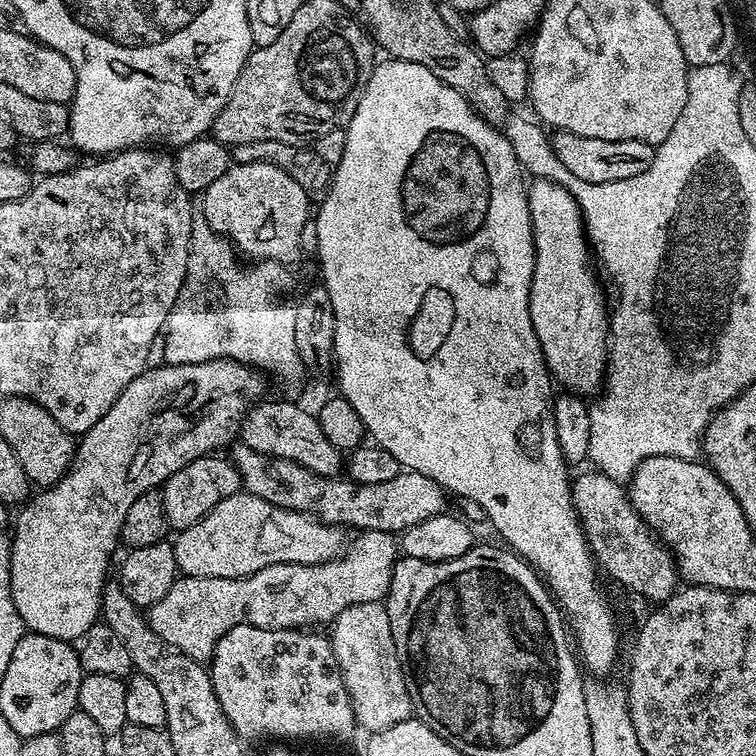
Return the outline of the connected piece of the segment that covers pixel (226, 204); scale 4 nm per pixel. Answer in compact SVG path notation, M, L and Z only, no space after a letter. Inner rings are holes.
M250 162L249 164L232 164L217 181L202 193L204 209L202 215L205 222L216 231L221 238L227 237L235 247L237 253L249 256L252 260L273 260L276 266L288 266L300 252L300 239L304 236L304 227L309 227L310 212L308 204L310 198L286 170L266 162Z

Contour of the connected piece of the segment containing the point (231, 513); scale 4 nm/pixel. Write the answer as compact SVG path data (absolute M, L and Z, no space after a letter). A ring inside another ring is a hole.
M246 491L222 498L210 514L175 537L172 549L183 575L237 580L275 564L327 564L346 551L345 529L323 524L306 512L279 508Z

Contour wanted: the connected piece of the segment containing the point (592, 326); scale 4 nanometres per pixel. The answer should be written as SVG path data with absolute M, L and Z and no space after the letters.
M536 178L528 188L528 205L532 219L532 233L536 247L534 274L530 286L530 322L538 342L542 346L544 361L552 379L561 389L569 393L591 397L590 394L601 391L606 375L606 345L608 343L609 309L604 309L604 296L600 293L600 284L596 281L596 272L592 269L594 256L590 251L590 241L584 227L584 216L576 205L576 200L568 193L567 188L553 180Z

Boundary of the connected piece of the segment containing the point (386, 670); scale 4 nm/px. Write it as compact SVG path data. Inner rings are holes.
M381 601L362 602L342 610L340 617L331 625L330 639L334 658L352 699L357 725L363 731L365 728L365 733L390 730L390 726L398 726L398 722L413 715L408 678L390 634L387 607Z

